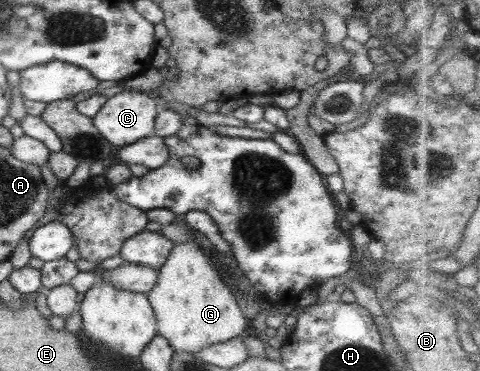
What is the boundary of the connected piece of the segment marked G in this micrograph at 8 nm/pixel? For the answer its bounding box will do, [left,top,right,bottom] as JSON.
[146,243,248,354]

